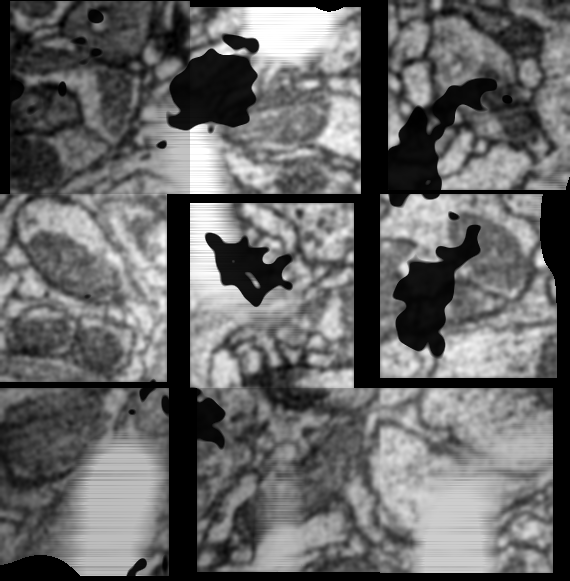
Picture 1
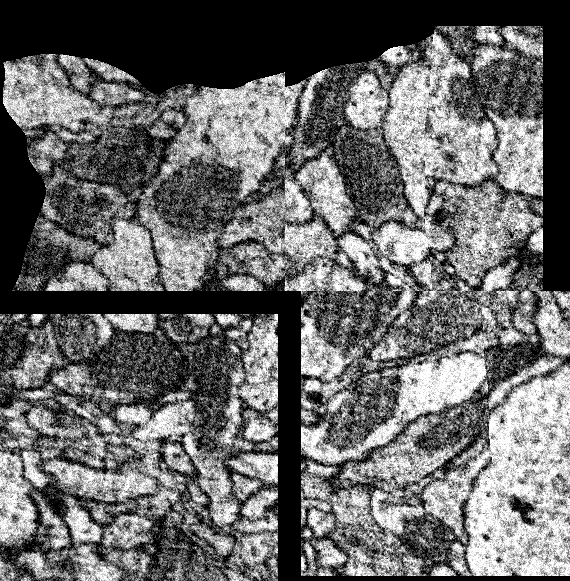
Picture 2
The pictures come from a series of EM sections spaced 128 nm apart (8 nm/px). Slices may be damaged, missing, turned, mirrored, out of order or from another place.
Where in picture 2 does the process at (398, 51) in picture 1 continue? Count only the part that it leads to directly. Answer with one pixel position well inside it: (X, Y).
(130, 262)

